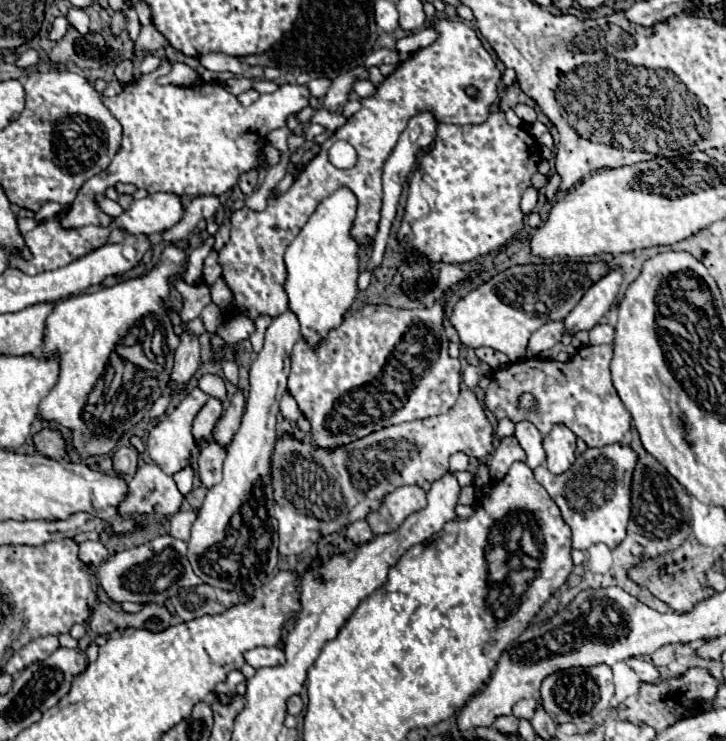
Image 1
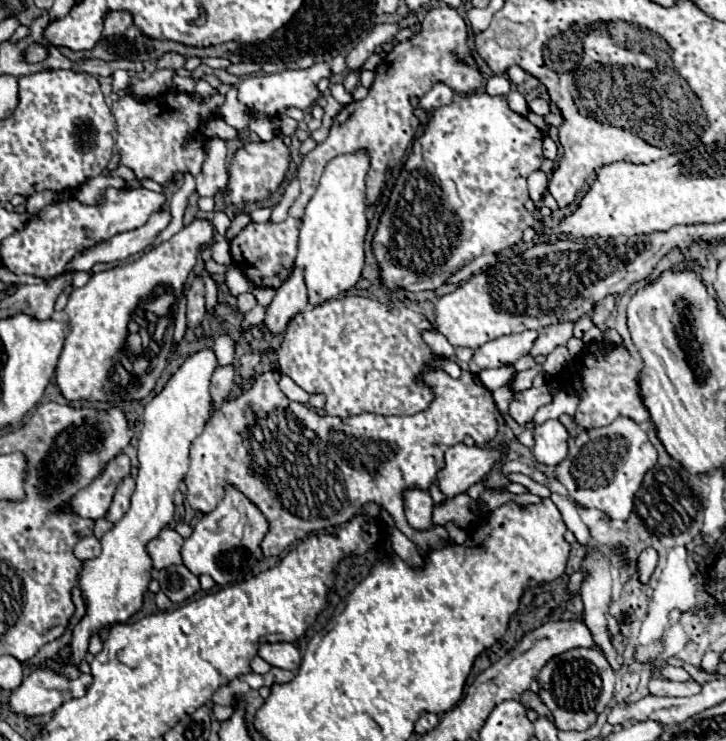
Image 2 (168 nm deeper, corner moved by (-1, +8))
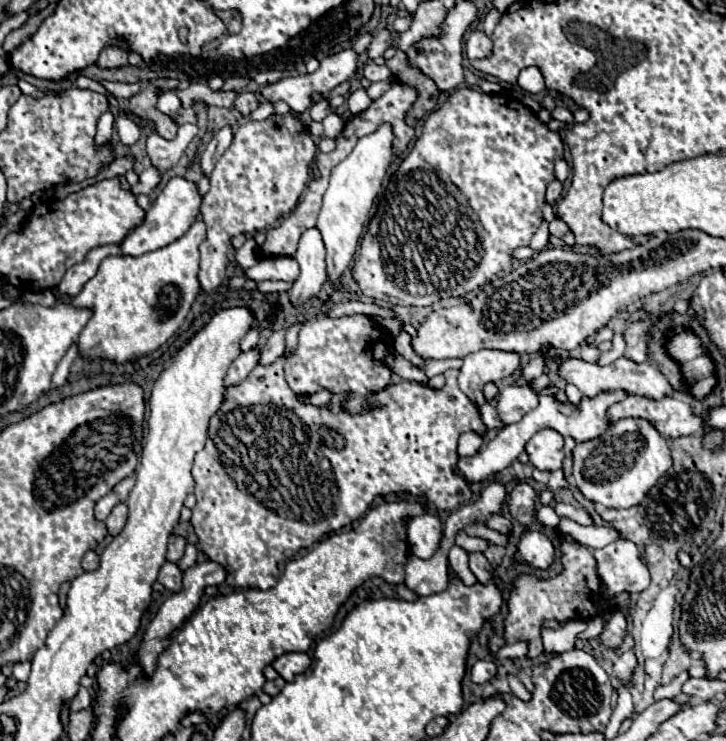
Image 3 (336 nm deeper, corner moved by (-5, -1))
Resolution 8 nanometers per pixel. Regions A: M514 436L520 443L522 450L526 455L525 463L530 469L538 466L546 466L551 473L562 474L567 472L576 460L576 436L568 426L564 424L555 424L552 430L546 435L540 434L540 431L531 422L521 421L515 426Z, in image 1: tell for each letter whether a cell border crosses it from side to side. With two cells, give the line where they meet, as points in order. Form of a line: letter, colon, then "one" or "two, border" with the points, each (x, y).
A: two, border (543, 435), (542, 445), (545, 457), (544, 463), (546, 465)

